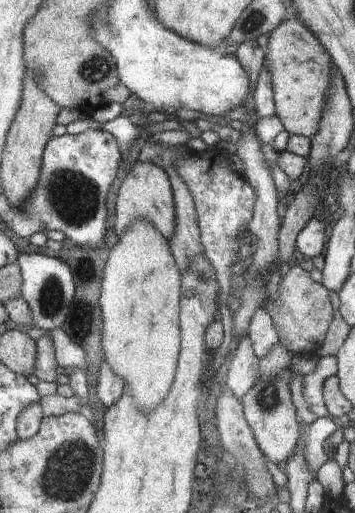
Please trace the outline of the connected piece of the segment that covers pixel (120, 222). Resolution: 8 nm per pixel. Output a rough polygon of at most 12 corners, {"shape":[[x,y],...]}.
{"shape":[[136,161],[116,196],[119,237],[147,219],[167,240],[174,233],[168,174]]}

